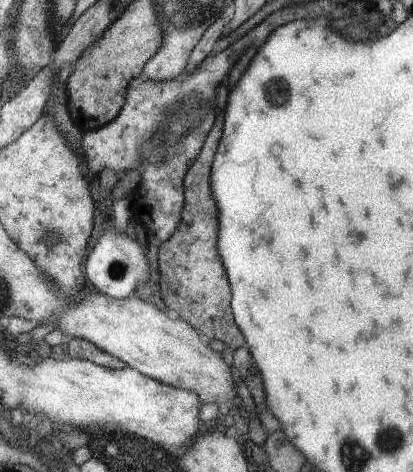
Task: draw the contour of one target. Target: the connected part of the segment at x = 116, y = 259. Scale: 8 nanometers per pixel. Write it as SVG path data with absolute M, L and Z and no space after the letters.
M106 224L98 243L92 248L87 258L87 279L94 284L100 293L115 299L126 298L130 294L138 294L137 286L140 280L148 280L150 268L146 254L148 246L144 247L126 233L118 234L114 226Z

